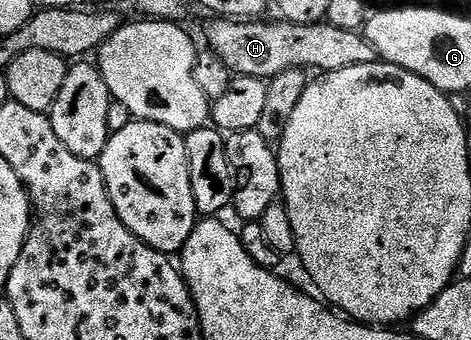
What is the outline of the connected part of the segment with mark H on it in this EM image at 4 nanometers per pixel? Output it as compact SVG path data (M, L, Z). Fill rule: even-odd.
M221 16L213 19L206 38L210 41L209 49L235 75L244 78L265 78L272 80L282 72L289 70L304 70L307 72L329 72L340 68L356 68L356 64L372 64L379 61L376 48L367 40L365 33L344 32L340 28L329 24L319 24L317 26L305 26L304 24L292 24L285 20L278 22L266 22L267 20L235 20Z

